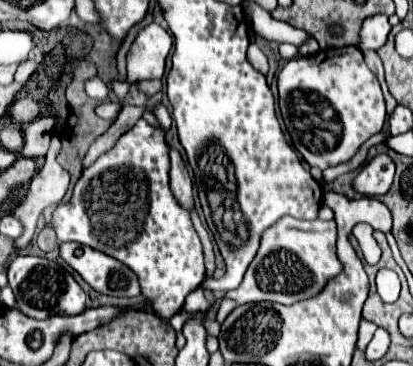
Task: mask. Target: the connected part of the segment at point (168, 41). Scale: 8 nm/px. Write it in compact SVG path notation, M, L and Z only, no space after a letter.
M158 23L146 25L130 47L128 81L162 79L166 71L166 57L172 49L172 37Z

